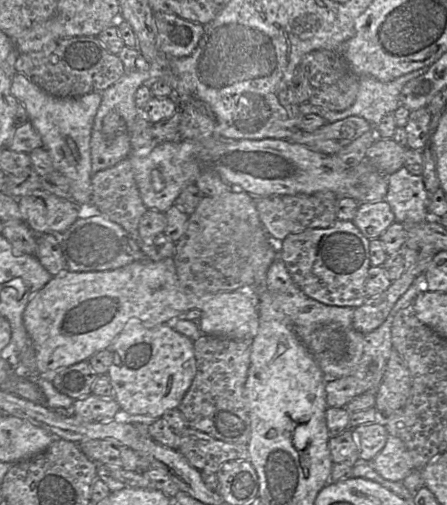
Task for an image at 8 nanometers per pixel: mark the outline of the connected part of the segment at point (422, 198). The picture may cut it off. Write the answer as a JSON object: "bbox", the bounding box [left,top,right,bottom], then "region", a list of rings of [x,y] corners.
{"bbox":[384,166,431,224],"region":[[[403,166],[388,176],[388,192],[384,200],[390,205],[395,221],[401,224],[420,223],[431,217],[427,210],[430,195],[422,175],[413,175]]]}

